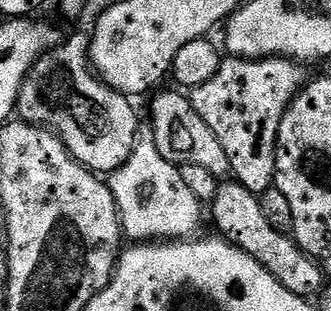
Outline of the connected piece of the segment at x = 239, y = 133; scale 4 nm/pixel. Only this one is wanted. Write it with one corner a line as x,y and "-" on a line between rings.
228,57
204,85
191,88
190,98
198,117
218,137
230,161
235,182
259,197
276,178
276,142
282,117
292,98
304,88
306,76
295,59
237,59

